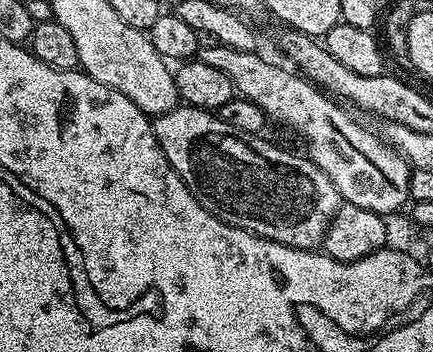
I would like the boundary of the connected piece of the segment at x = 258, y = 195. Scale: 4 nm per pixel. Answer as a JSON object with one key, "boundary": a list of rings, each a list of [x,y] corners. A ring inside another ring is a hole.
{"boundary":[[[185,105],[173,107],[168,113],[157,116],[153,120],[153,125],[156,141],[160,145],[164,157],[168,157],[172,169],[176,169],[176,173],[185,181],[188,189],[209,211],[213,211],[215,215],[225,219],[228,223],[234,224],[235,227],[243,227],[245,231],[251,231],[251,233],[258,235],[262,239],[271,239],[277,243],[283,243],[296,249],[312,251],[321,248],[325,244],[326,234],[340,206],[340,196],[338,190],[332,185],[332,181],[328,181],[328,177],[324,172],[315,163],[310,162],[309,158],[303,157],[301,154],[299,154],[300,156],[293,155],[292,152],[285,151],[282,147],[273,147],[272,144],[265,143],[265,138],[262,137],[243,137],[238,131],[232,129],[232,125],[224,125],[224,121],[220,121],[217,114],[201,111],[198,107],[188,107]]]}

